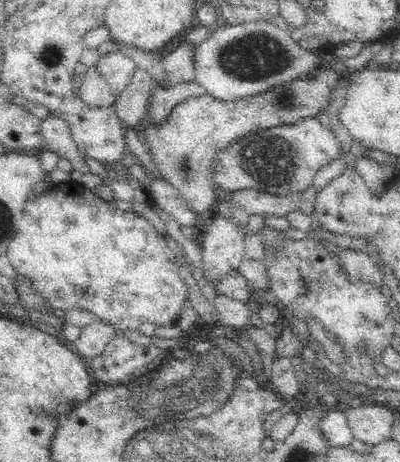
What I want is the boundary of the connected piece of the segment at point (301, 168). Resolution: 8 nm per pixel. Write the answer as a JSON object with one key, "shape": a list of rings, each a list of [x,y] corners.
{"shape":[[[315,117],[302,119],[294,125],[283,125],[268,129],[261,129],[244,137],[240,137],[236,143],[222,150],[210,173],[215,181],[216,189],[221,194],[229,194],[243,189],[258,189],[274,195],[286,195],[290,191],[306,191],[313,185],[314,176],[325,165],[342,157],[342,144],[332,133],[330,128],[322,126]]]}

